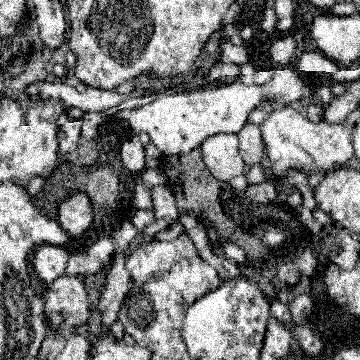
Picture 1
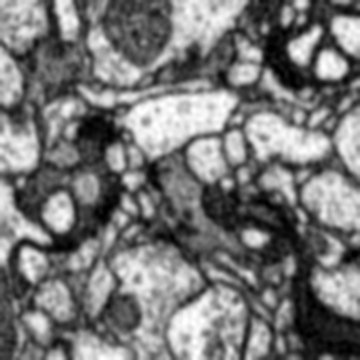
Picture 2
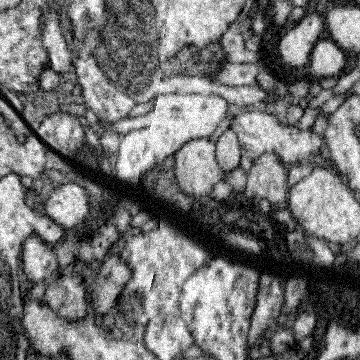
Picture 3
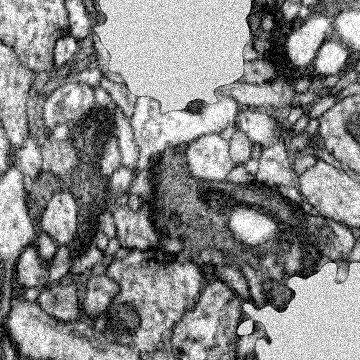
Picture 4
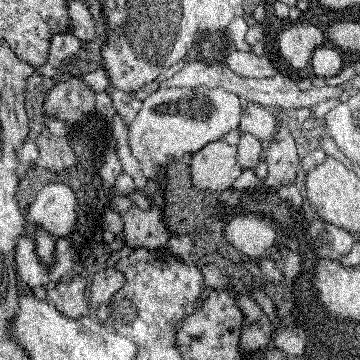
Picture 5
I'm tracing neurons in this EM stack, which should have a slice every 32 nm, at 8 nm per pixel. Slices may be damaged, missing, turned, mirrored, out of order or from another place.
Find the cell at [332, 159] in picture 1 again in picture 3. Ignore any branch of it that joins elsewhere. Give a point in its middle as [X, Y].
[261, 134]

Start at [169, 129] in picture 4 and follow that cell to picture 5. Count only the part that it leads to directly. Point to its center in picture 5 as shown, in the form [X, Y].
[175, 122]

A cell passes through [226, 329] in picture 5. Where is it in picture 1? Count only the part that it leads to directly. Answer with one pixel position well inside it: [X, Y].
[225, 332]

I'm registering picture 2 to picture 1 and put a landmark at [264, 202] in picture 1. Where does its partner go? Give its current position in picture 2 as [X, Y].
[247, 203]

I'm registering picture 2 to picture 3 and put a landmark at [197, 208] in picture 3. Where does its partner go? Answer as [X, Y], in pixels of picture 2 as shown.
[211, 195]

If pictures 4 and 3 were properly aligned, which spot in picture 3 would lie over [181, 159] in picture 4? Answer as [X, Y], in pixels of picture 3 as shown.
[169, 175]

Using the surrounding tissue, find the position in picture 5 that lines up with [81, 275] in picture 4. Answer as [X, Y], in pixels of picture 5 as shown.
[85, 271]

